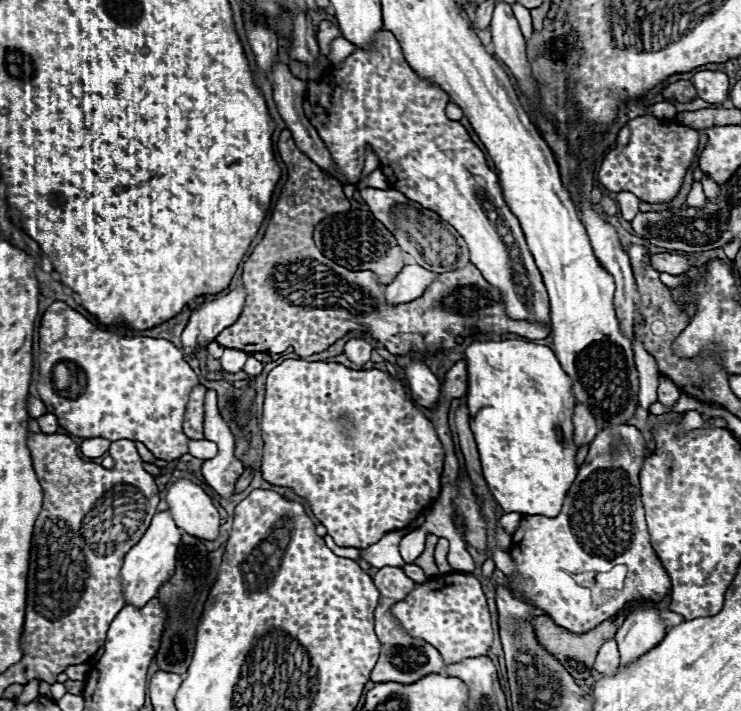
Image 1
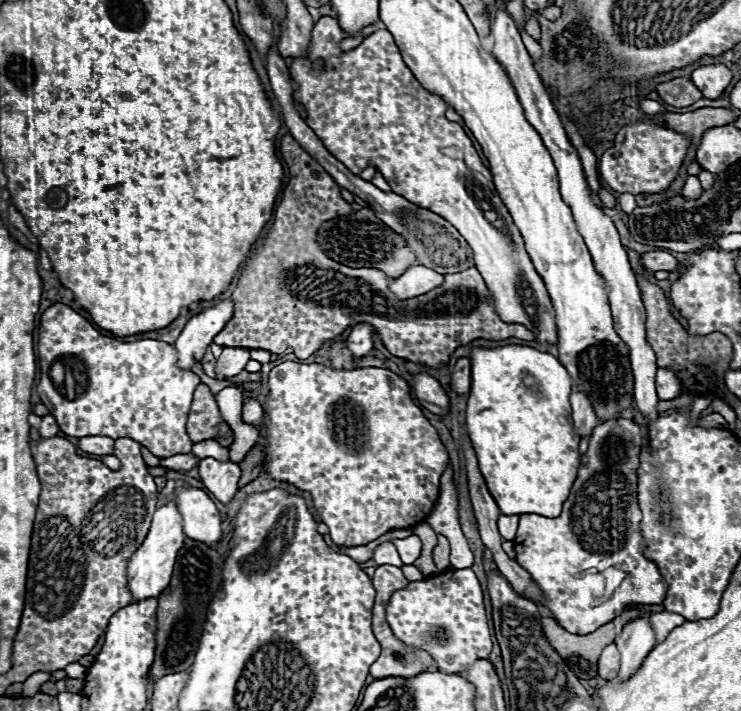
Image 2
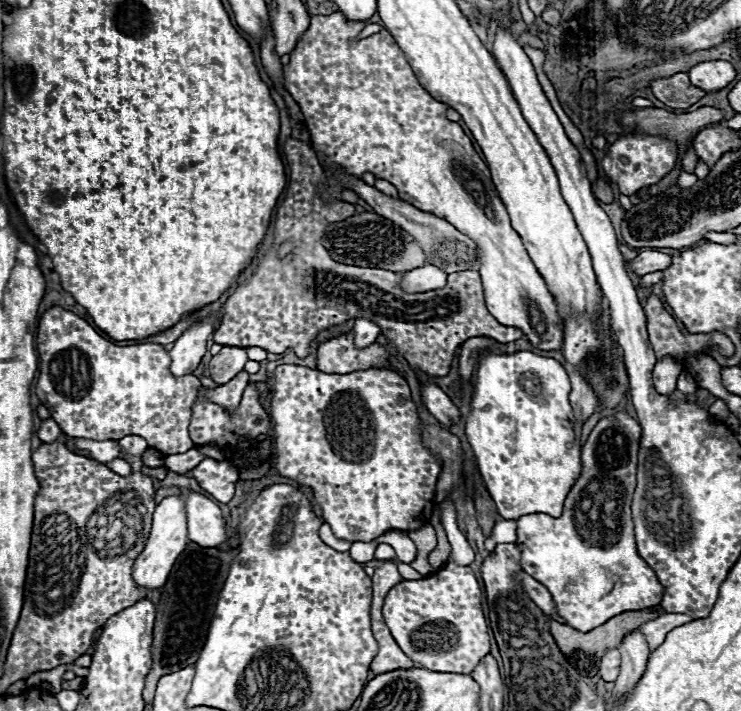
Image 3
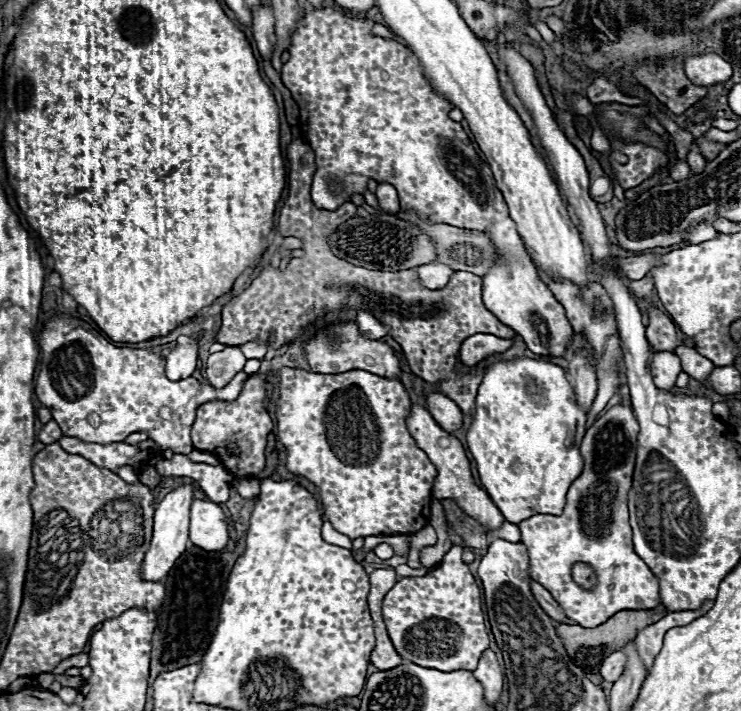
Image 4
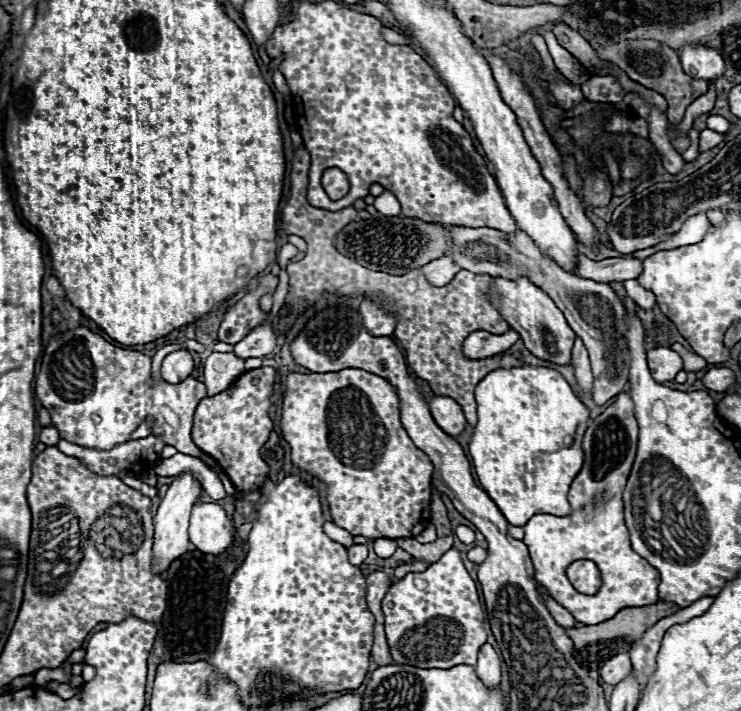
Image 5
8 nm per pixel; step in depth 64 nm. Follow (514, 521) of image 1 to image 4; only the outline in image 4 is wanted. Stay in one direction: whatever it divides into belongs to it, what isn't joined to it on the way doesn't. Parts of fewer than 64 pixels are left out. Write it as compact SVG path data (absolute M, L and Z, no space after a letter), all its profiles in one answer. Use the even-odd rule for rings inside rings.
M504 522L502 528L498 528L494 534L488 534L488 542L492 540L492 536L500 536L504 540L512 540L512 542L520 542L520 530L516 524L510 524L510 522Z

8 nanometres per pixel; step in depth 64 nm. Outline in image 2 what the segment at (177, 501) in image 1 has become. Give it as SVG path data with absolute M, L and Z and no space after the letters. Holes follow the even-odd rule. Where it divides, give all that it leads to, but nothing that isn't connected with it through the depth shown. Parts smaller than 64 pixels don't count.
M180 488L176 490L174 502L182 514L184 532L196 542L214 546L222 538L222 518L216 504L204 490Z

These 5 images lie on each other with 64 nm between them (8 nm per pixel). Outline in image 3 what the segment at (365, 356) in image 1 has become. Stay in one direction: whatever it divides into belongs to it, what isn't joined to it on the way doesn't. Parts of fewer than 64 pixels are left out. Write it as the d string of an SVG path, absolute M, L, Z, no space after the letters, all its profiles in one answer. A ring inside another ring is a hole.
M356 318L354 324L354 340L358 348L364 348L364 344L372 344L376 342L376 338L382 334L382 328L376 326L374 322L370 322L368 318Z

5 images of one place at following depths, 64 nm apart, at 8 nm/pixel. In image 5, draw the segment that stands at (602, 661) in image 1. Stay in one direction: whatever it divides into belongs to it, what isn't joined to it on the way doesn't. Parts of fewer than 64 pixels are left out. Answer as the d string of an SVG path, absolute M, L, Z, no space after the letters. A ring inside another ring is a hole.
M616 654L612 656L600 670L600 676L606 684L616 686L618 682L622 682L628 674L632 672L632 664L630 664L630 656L628 654Z

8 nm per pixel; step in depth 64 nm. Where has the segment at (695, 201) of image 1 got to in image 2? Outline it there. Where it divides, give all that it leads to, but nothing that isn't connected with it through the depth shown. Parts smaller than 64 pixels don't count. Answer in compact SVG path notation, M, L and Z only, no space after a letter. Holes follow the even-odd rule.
M688 176L688 178L684 180L682 194L684 194L684 196L692 196L692 200L694 200L696 196L700 196L700 192L702 192L702 186L700 186L698 178L696 178L696 176Z

